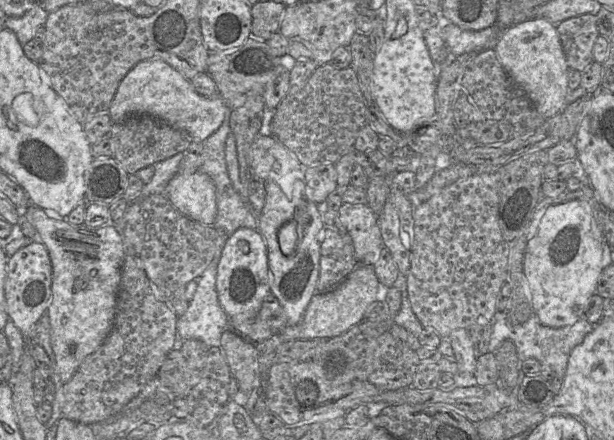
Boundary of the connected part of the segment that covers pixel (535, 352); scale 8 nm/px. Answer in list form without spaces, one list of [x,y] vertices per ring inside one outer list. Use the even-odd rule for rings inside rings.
[[[535,314],[526,322],[518,325],[512,325],[507,319],[497,319],[492,321],[487,352],[495,353],[503,341],[511,340],[516,346],[517,355],[521,362],[534,358],[541,364],[548,365],[556,375],[564,378],[571,351],[583,341],[595,325],[588,322],[585,318],[581,318],[573,325],[551,328],[543,325]]]

